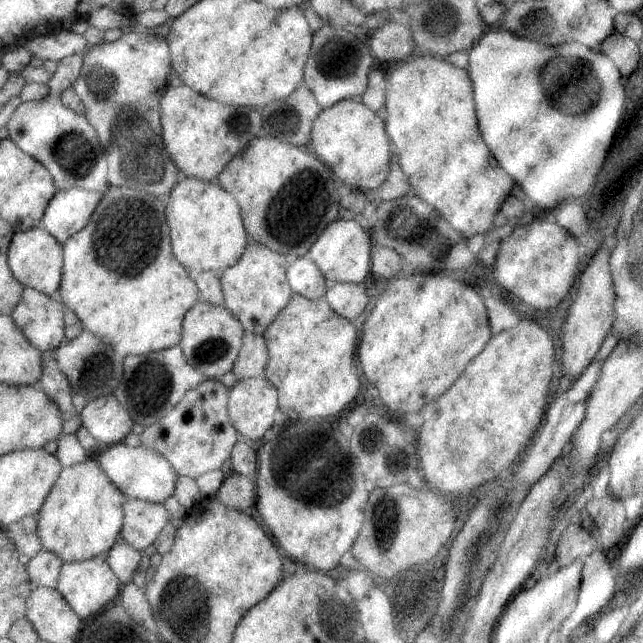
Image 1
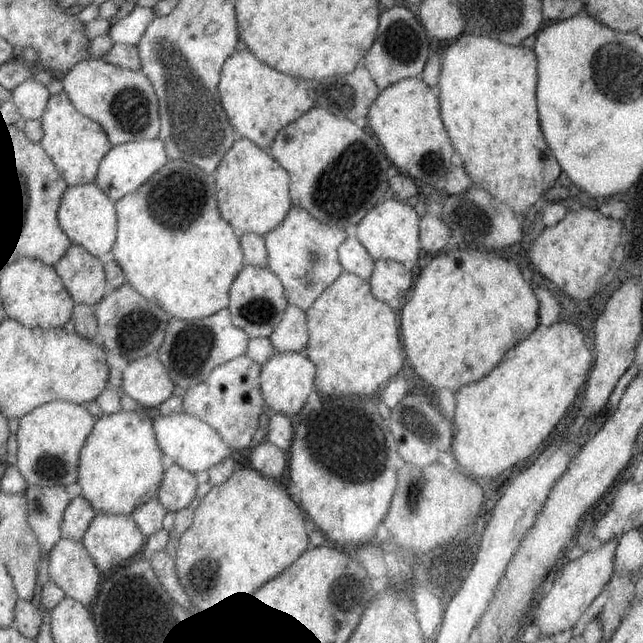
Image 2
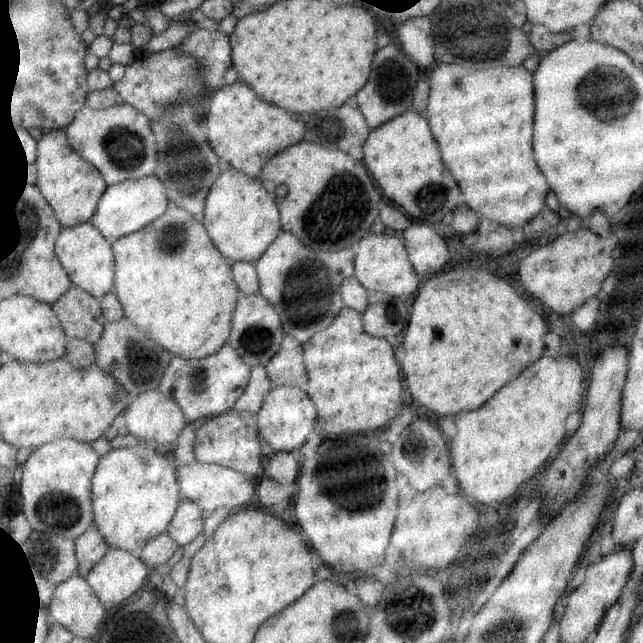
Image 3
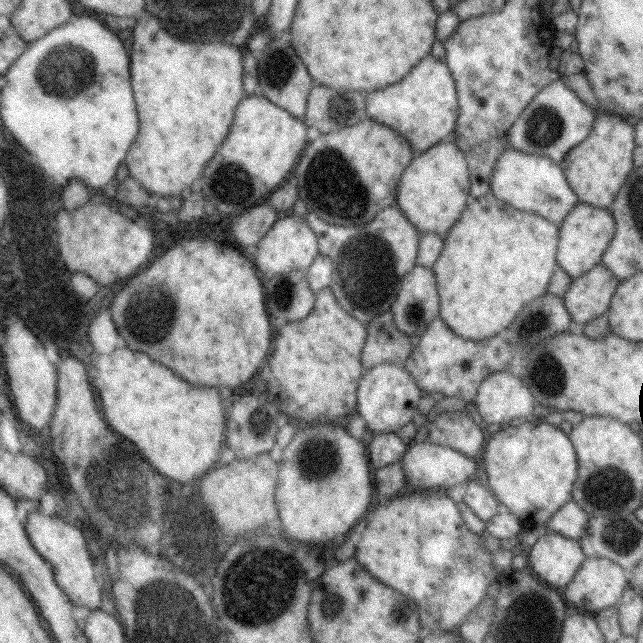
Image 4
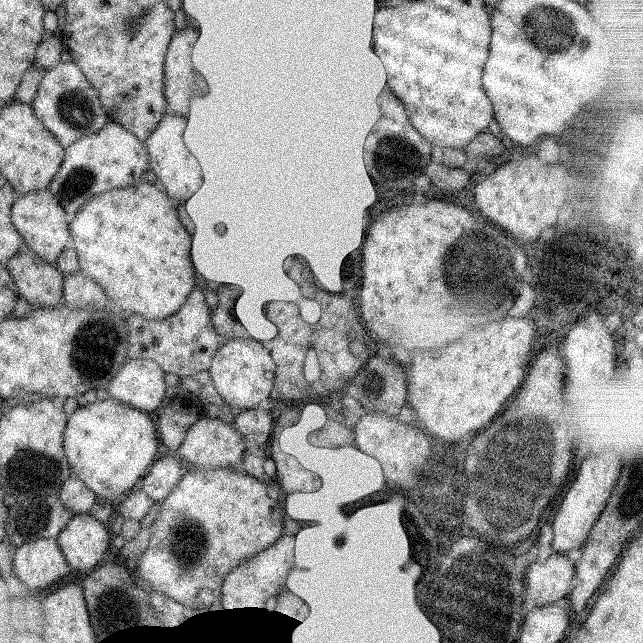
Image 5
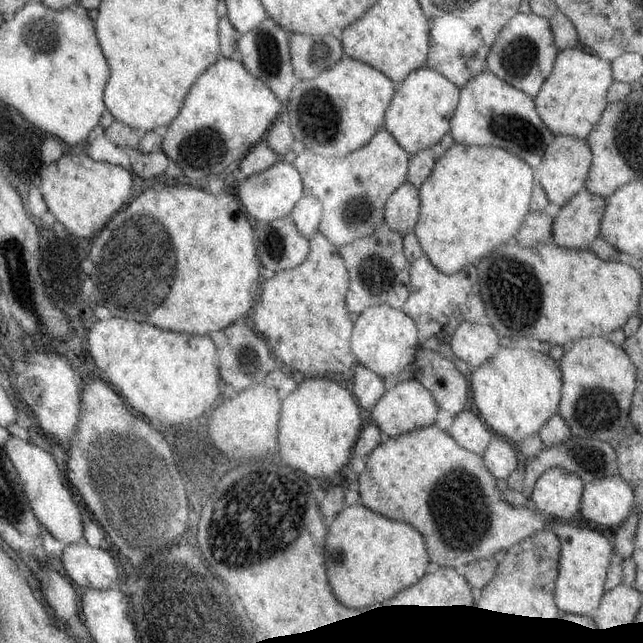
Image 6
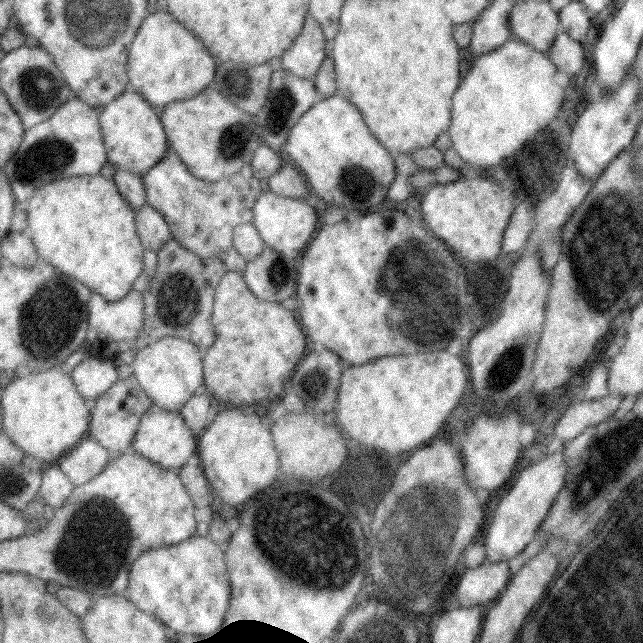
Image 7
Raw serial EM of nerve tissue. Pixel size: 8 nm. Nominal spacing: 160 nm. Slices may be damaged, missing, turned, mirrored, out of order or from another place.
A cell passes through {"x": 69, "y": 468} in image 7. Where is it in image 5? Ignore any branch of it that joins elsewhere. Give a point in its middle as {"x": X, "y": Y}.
{"x": 166, "y": 474}

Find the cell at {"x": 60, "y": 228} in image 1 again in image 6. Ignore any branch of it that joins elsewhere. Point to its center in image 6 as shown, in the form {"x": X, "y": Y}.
{"x": 487, "y": 113}

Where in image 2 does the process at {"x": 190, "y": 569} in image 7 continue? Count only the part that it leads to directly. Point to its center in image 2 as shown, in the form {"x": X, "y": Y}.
{"x": 305, "y": 616}

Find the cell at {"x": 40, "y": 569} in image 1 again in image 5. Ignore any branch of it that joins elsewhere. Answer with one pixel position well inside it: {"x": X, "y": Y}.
{"x": 77, "y": 497}

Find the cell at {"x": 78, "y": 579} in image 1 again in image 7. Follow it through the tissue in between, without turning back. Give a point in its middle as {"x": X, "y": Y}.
{"x": 1, "y": 522}

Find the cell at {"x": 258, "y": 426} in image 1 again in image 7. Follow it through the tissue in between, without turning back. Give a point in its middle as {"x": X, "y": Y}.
{"x": 173, "y": 370}

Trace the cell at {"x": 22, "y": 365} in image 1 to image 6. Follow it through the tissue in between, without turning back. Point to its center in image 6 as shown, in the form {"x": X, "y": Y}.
{"x": 633, "y": 220}

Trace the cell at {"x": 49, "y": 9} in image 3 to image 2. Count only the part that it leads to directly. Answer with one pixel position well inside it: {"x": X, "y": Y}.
{"x": 26, "y": 20}

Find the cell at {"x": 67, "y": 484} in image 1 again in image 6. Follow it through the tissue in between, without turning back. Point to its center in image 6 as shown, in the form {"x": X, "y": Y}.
{"x": 513, "y": 393}

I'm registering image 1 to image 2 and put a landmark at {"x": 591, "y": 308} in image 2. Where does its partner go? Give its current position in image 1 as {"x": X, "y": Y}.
{"x": 547, "y": 313}

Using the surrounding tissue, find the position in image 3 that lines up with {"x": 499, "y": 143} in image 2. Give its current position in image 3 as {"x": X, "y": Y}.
{"x": 493, "y": 173}

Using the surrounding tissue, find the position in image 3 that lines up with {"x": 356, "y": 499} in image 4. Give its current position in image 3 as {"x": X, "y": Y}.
{"x": 311, "y": 516}

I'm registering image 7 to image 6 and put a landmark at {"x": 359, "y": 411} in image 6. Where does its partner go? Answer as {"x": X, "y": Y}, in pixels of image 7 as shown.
{"x": 200, "y": 444}

